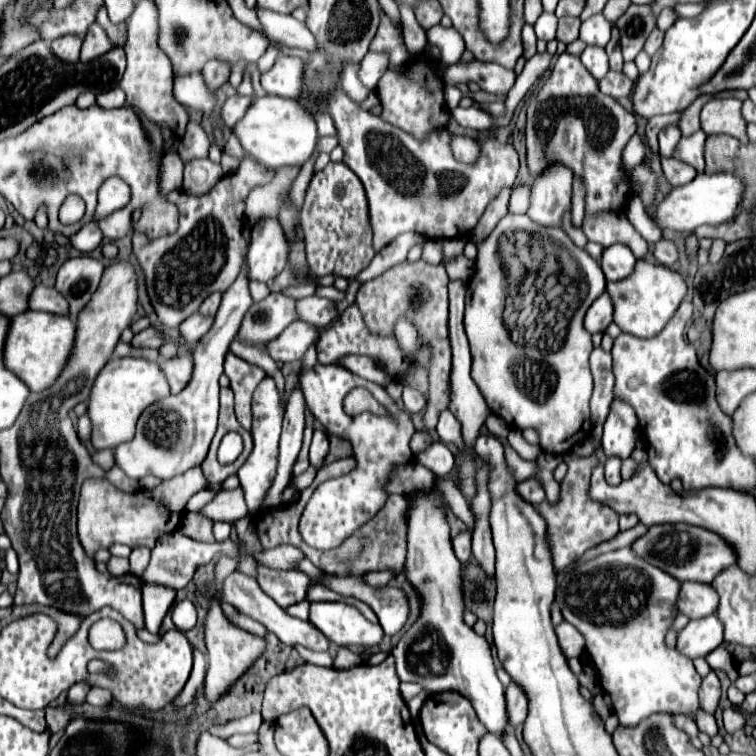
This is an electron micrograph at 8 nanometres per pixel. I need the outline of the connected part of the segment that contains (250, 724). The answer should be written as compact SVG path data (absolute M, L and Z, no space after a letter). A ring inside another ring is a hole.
M253 712L249 716L233 720L225 726L213 726L209 732L219 736L219 738L229 738L237 733L253 733L257 732L262 725L262 716L260 712ZM261 718L261 720L259 719ZM260 720L260 721L259 721Z

